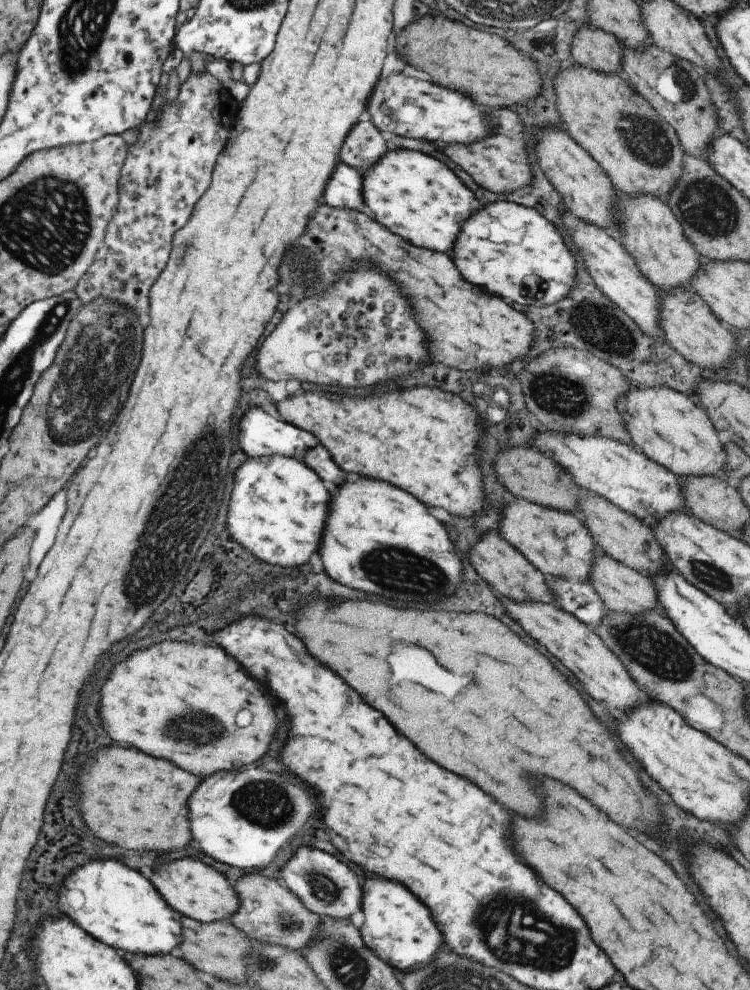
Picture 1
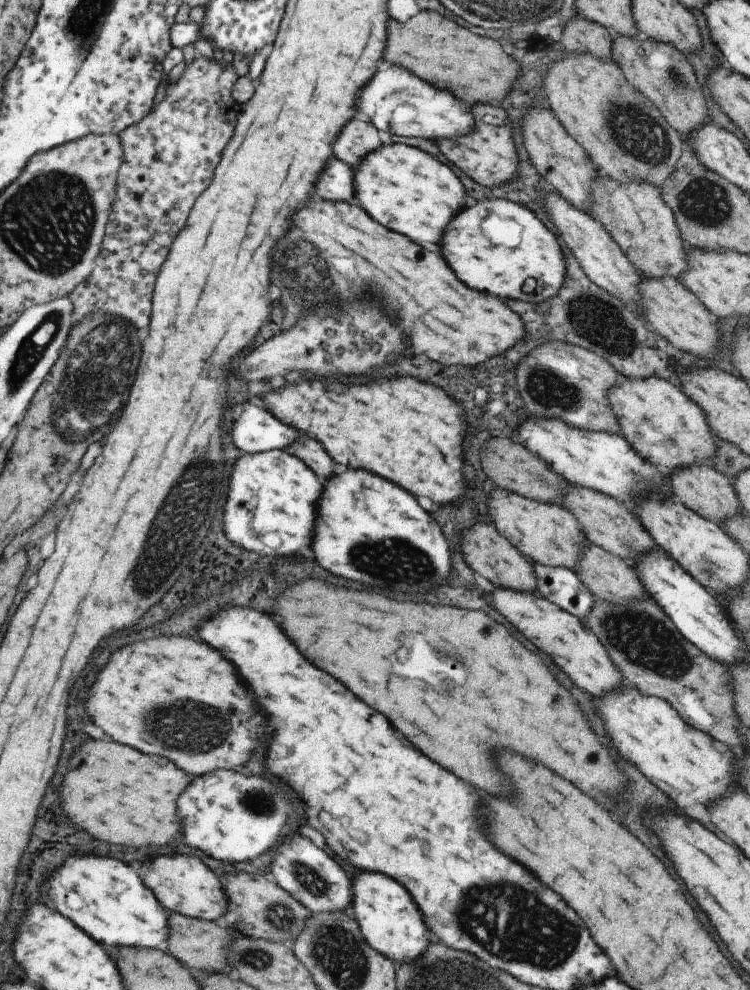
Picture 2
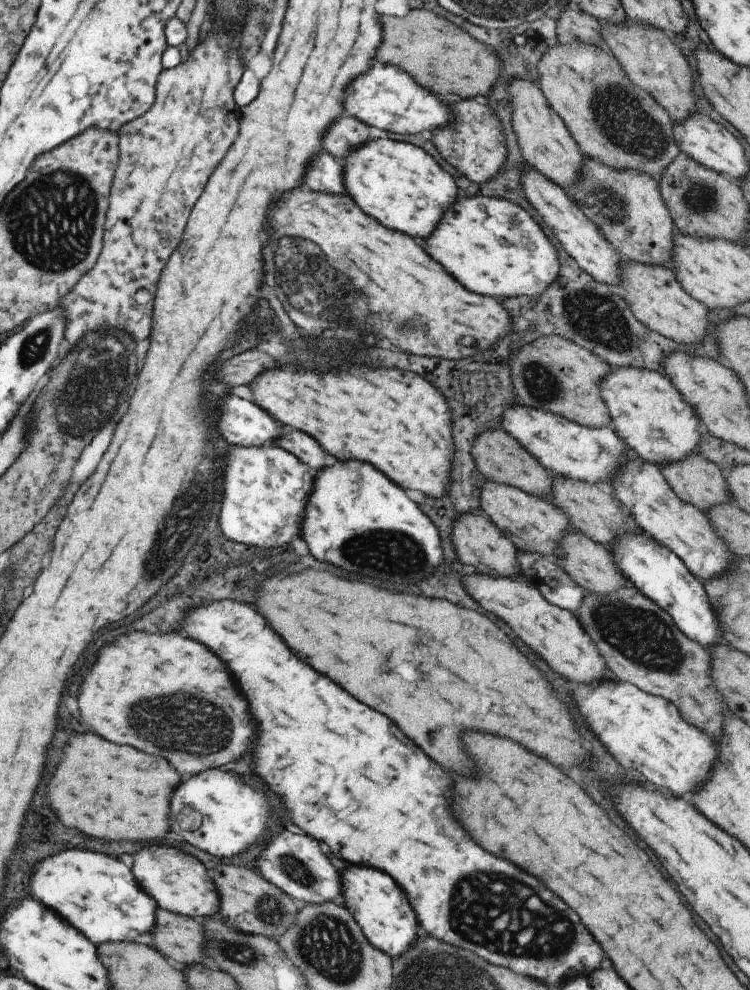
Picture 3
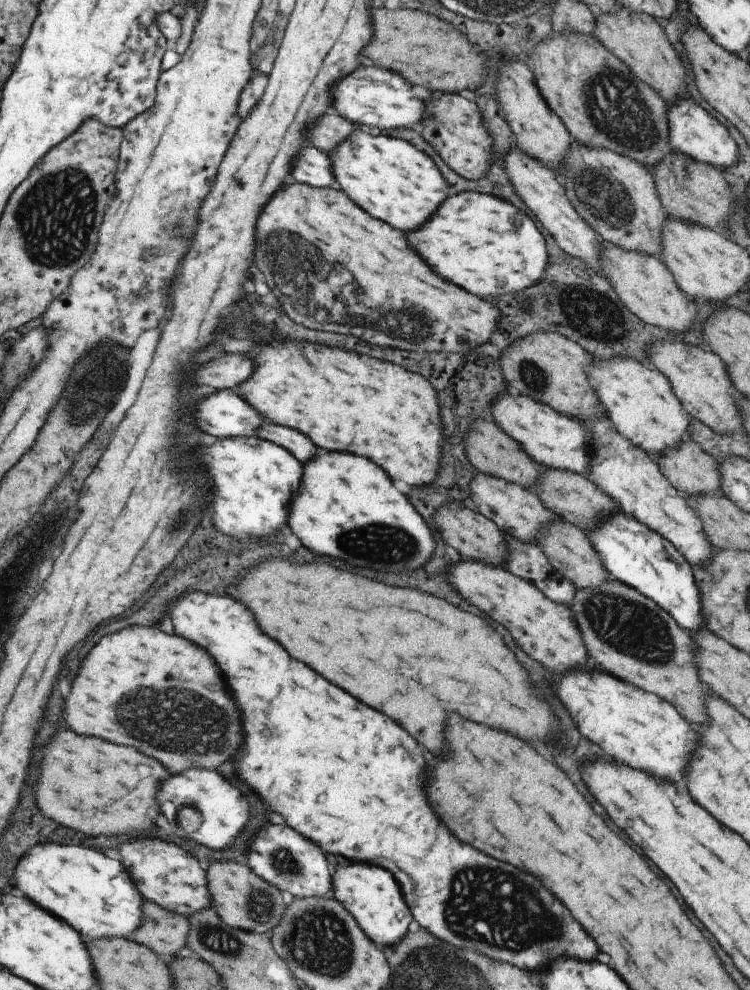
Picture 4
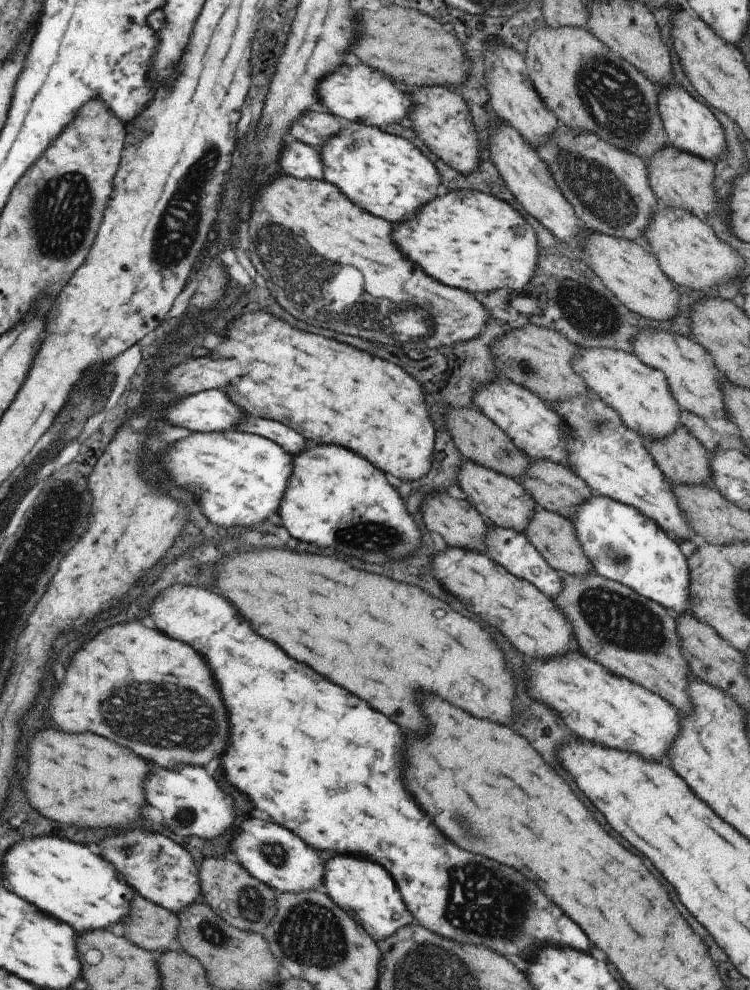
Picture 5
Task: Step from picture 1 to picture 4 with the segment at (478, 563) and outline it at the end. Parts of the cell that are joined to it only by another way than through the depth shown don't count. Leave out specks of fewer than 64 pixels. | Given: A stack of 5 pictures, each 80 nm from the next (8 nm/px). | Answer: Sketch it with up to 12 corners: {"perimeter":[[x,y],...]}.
{"perimeter":[[449,501],[430,528],[461,559],[503,566],[503,533],[491,519]]}

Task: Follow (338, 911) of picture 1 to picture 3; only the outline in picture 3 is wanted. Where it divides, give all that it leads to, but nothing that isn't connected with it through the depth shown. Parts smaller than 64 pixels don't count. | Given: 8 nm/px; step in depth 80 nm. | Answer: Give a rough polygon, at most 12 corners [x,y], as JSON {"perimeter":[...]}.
{"perimeter":[[305,834],[273,836],[255,860],[305,903],[339,902],[339,872]]}

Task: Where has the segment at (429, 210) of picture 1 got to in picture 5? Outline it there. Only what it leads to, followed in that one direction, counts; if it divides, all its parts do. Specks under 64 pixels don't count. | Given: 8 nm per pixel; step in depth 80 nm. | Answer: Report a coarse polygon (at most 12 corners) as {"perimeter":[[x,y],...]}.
{"perimeter":[[358,122],[319,146],[323,178],[397,224],[436,196],[434,163]]}

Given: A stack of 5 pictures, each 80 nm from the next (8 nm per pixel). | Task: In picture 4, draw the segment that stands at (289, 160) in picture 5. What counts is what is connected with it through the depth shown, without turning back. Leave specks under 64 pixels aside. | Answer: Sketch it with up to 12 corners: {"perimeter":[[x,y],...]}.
{"perimeter":[[301,146],[291,176],[315,188],[340,190],[327,156]]}

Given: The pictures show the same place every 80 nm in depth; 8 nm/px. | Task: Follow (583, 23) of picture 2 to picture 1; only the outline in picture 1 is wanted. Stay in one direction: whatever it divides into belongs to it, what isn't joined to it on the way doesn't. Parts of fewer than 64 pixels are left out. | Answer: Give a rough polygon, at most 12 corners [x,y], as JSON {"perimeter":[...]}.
{"perimeter":[[590,25],[572,34],[574,64],[622,75],[621,44]]}

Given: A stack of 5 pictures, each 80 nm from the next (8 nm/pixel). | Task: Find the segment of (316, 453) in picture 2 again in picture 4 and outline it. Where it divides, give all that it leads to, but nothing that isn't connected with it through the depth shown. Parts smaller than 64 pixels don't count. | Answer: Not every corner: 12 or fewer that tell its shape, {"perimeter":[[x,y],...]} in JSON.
{"perimeter":[[265,422],[255,437],[274,442],[301,464],[315,454],[307,436]]}

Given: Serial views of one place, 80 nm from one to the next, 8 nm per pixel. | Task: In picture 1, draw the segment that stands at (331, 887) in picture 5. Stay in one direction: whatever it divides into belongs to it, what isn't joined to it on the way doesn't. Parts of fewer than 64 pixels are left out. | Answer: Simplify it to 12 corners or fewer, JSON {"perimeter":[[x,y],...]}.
{"perimeter":[[362,879],[358,931],[396,972],[441,949],[429,910],[399,882]]}

